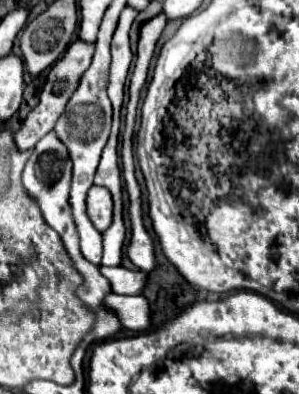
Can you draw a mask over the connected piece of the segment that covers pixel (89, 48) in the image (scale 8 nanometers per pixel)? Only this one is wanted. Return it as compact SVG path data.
M76 39L64 53L62 59L58 59L54 63L54 67L50 69L48 73L48 79L46 79L46 85L40 93L40 103L28 113L26 121L22 123L22 127L16 131L16 145L20 149L32 149L36 145L36 141L40 141L48 131L54 129L58 117L64 113L66 109L66 103L68 99L72 97L72 93L78 89L80 85L80 79L82 75L86 73L86 69L90 67L90 61L92 61L92 55L94 55L94 43L88 43L88 41L82 41L82 39Z

